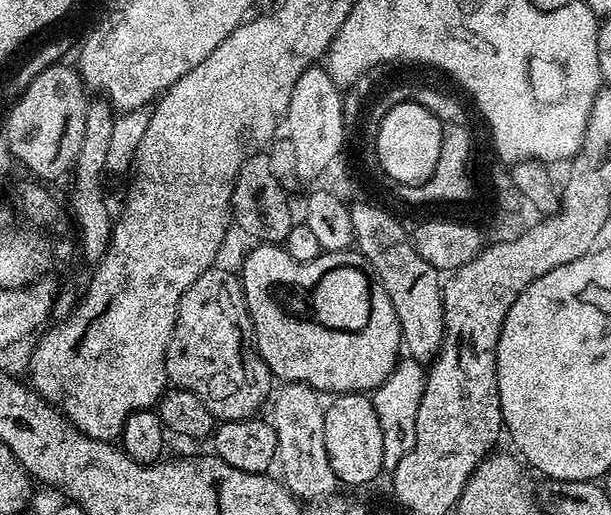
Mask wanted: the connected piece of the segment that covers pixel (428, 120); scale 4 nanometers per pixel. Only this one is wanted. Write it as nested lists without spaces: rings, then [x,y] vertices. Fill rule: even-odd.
[[[417,104],[394,106],[380,122],[374,151],[380,168],[400,184],[422,184],[434,174],[442,150],[445,125],[430,110]]]

